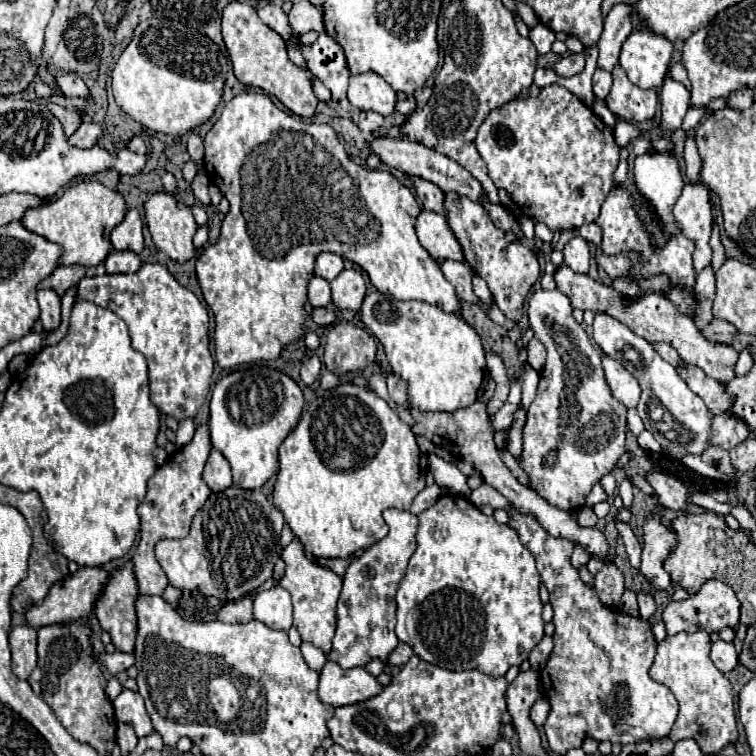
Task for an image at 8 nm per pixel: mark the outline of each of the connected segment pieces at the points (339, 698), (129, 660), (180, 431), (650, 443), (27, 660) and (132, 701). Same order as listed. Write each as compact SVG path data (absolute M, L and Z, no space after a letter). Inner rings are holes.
M327 662L321 670L319 700L331 706L347 706L381 694L383 686L365 668L341 670L335 662Z
M115 650L113 654L101 654L99 660L107 666L107 670L109 670L111 674L123 672L123 670L127 670L129 666L135 664L133 652L131 652L131 654L123 654L123 652L119 652L119 650Z
M189 418L189 420L181 420L181 422L179 422L179 428L177 428L177 440L175 440L175 444L177 444L179 448L187 446L187 444L191 442L193 434L195 434L195 424L193 424L193 420L191 420L191 418Z
M649 430L641 432L641 434L637 436L637 440L639 440L639 446L641 446L641 448L647 448L647 450L651 450L651 452L663 452L661 444L653 438L653 434L651 434Z
M17 626L9 634L9 646L13 654L13 672L17 678L27 680L37 666L37 630L31 626Z
M123 690L113 700L113 708L115 708L115 720L133 726L133 730L139 738L153 734L155 728L151 726L151 716L147 714L143 698L139 698L139 692Z

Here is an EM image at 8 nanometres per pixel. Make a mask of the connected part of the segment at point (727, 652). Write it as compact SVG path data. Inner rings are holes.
M725 640L713 642L711 660L721 672L727 672L727 670L735 668L737 666L737 650L735 650L733 642L725 642Z

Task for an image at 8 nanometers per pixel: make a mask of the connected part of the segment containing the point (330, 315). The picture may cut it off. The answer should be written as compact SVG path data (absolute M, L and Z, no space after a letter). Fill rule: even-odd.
M315 308L315 310L313 310L313 322L315 322L317 326L331 326L335 320L337 320L337 316L335 316L335 312L329 310L329 308Z

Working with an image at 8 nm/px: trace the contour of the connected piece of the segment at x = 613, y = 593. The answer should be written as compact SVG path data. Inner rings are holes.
M609 562L595 576L595 590L605 606L615 606L623 594L623 574L621 570Z

